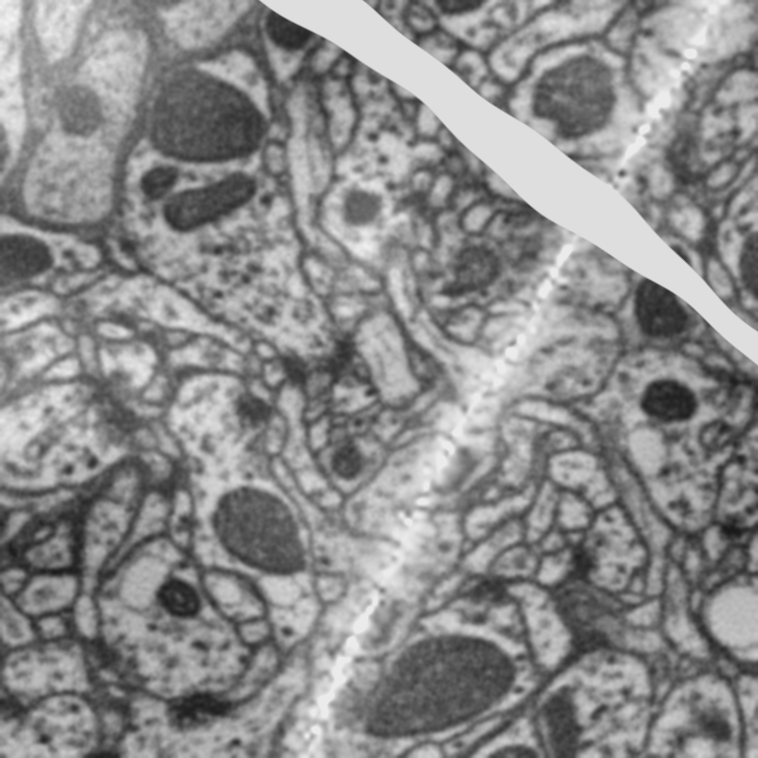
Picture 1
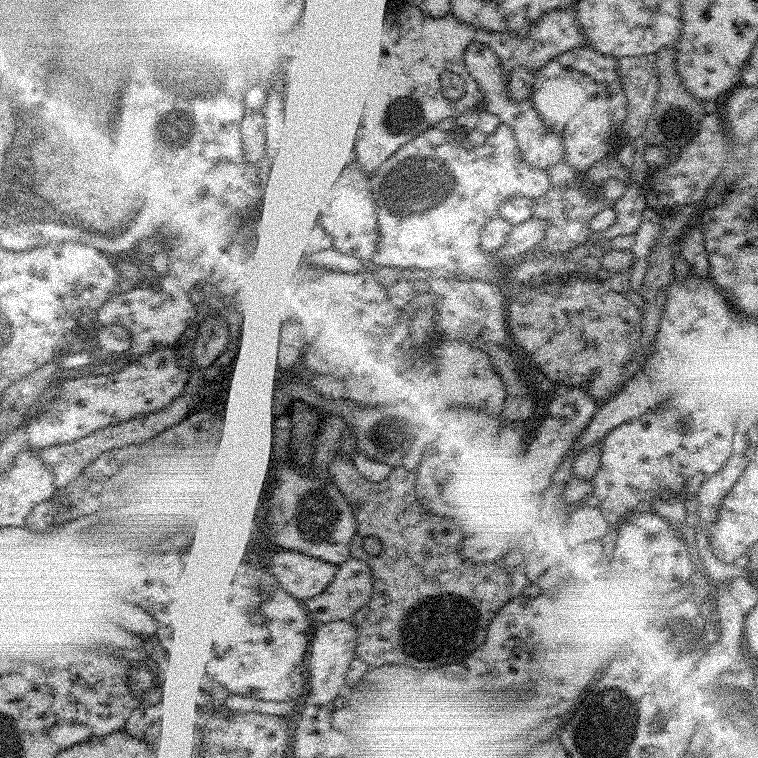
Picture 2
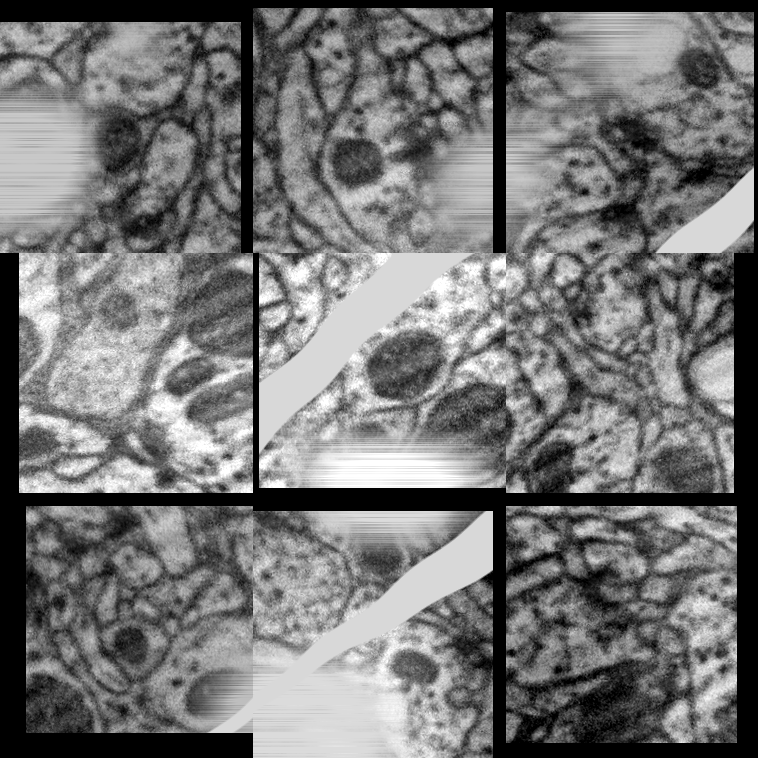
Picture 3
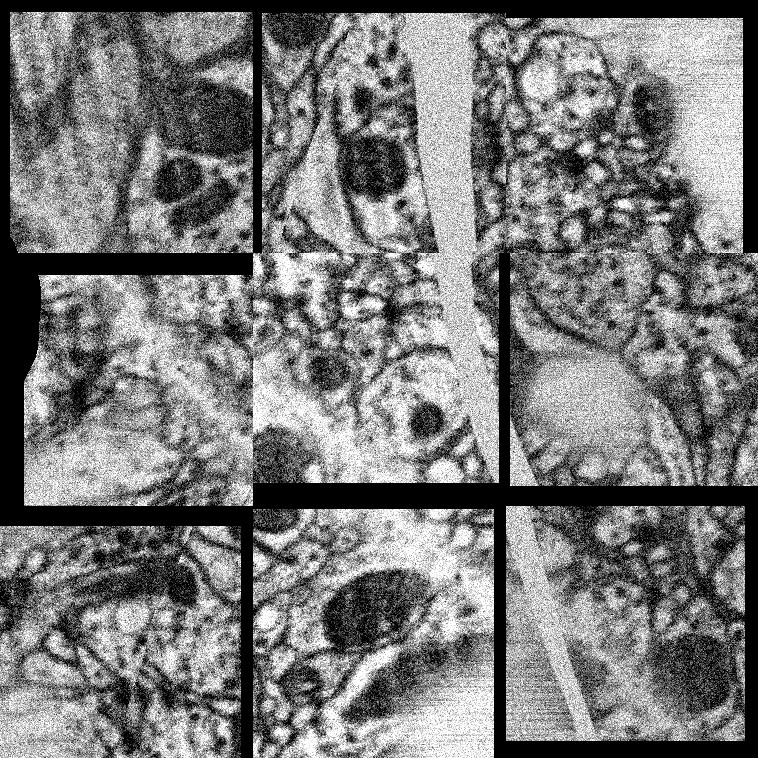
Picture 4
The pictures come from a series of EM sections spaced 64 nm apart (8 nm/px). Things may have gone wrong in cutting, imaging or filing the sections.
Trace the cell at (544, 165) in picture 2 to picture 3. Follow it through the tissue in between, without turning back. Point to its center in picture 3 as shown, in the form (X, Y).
(451, 81)

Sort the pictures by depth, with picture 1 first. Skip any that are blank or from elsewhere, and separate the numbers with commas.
1, 3, 4, 2

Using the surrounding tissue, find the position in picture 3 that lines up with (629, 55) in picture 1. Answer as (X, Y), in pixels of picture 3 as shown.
(75, 76)

